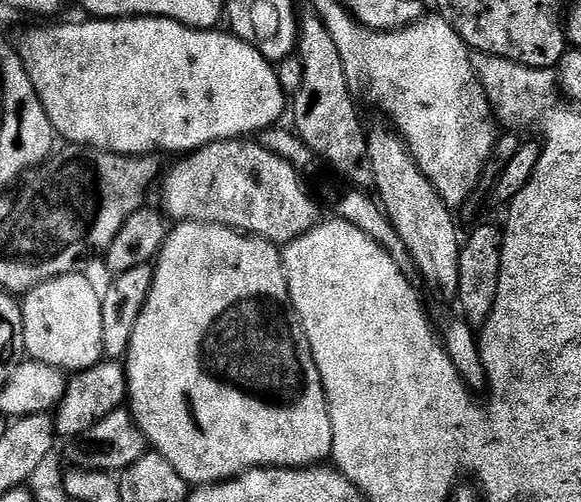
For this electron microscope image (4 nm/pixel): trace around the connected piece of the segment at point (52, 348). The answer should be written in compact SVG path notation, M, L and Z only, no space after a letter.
M84 273L63 275L30 289L28 294L23 296L22 329L25 331L26 355L31 362L50 365L65 373L75 373L90 369L105 358L102 345L102 291L86 276Z

